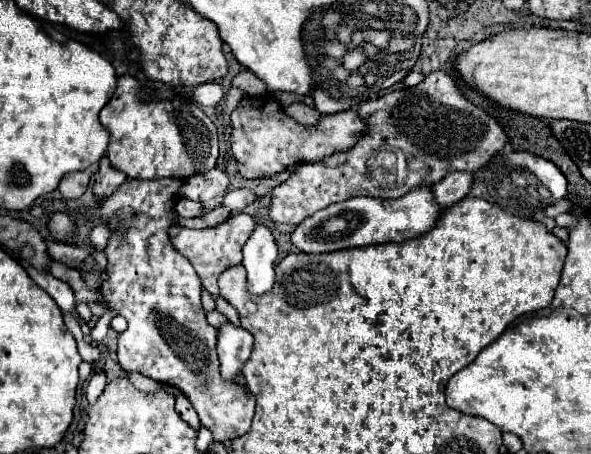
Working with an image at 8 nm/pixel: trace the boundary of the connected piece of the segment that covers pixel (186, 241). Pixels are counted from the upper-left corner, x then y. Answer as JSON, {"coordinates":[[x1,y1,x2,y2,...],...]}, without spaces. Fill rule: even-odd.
{"coordinates":[[235,214,229,220,225,220,219,226,213,228,203,228,203,230,189,230,183,226,175,226,169,230,169,240,173,244,173,248,183,254,195,268,197,276,201,278,203,288,213,296,217,296,217,278,223,270,227,270,229,266,237,266,243,260,243,244,247,242,249,234,253,232,253,220,247,214]]}

